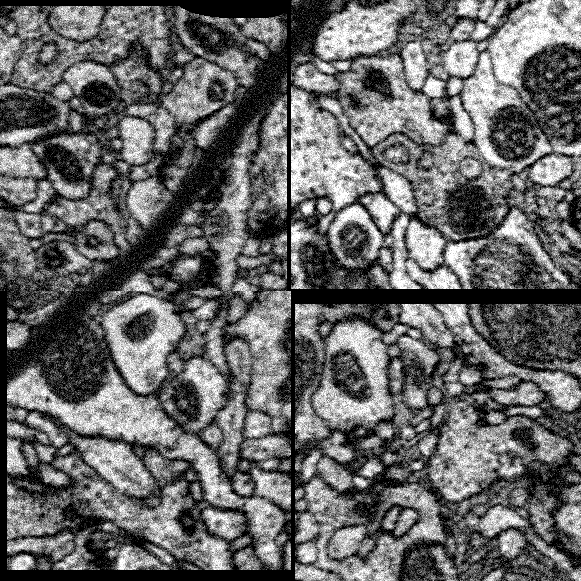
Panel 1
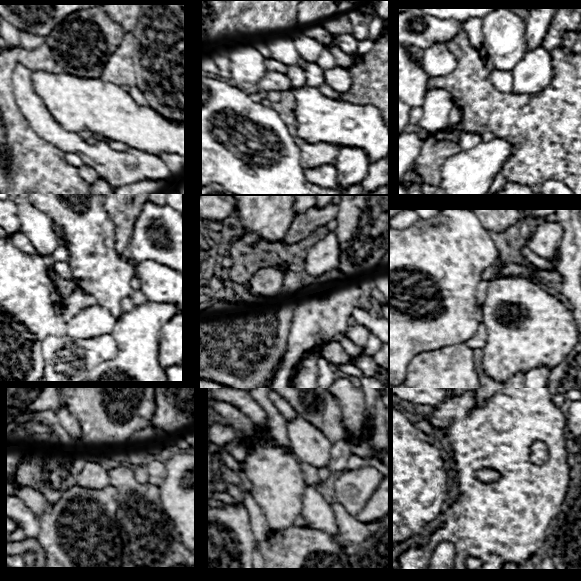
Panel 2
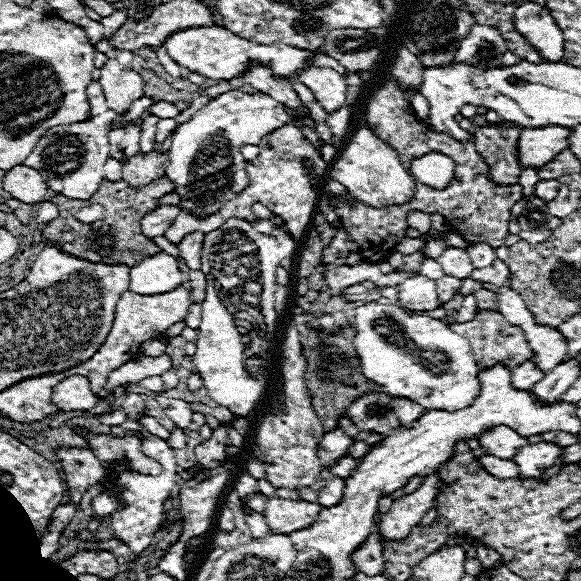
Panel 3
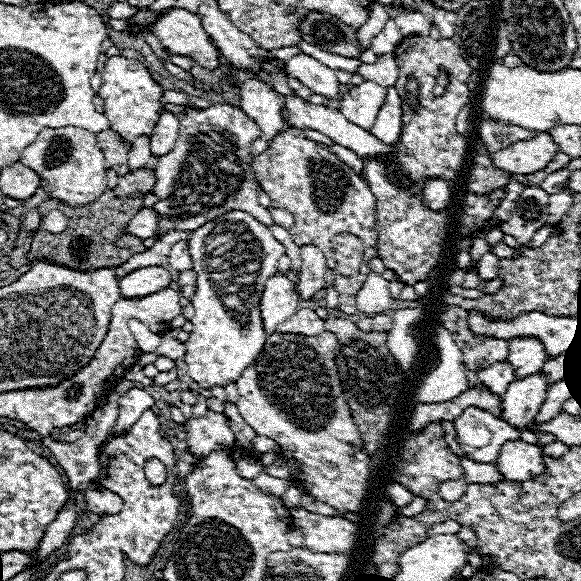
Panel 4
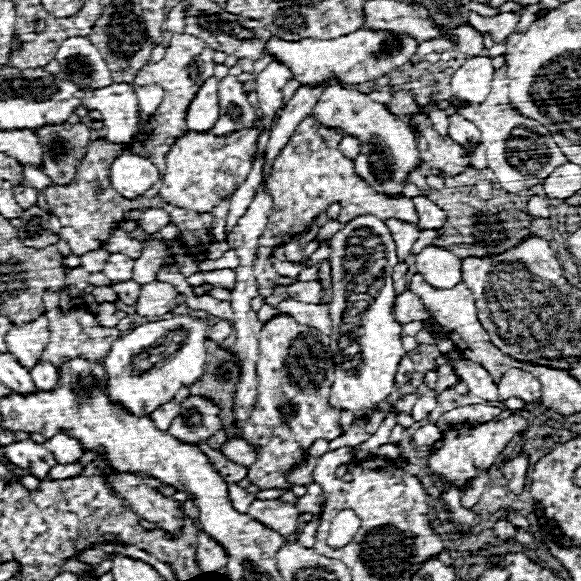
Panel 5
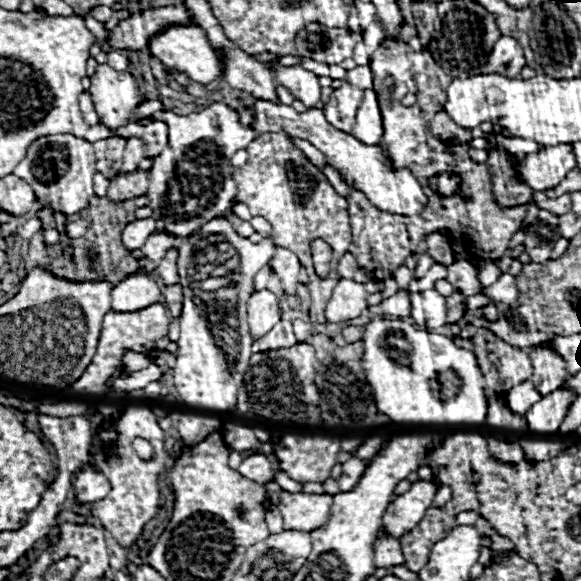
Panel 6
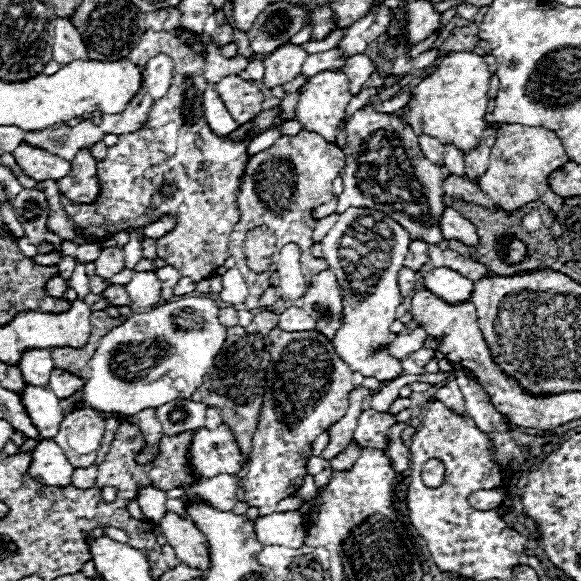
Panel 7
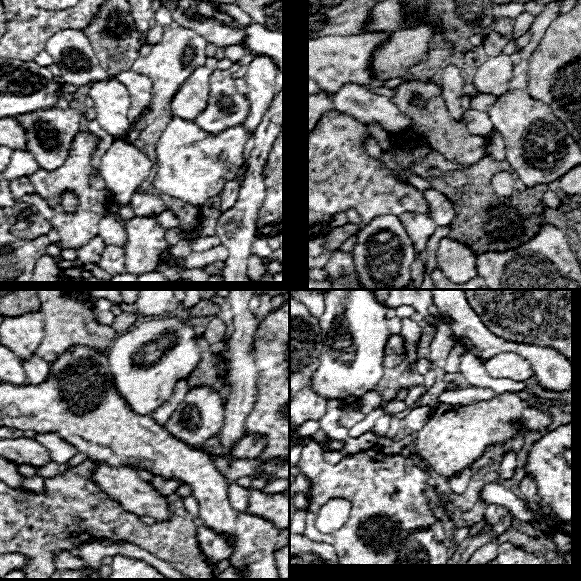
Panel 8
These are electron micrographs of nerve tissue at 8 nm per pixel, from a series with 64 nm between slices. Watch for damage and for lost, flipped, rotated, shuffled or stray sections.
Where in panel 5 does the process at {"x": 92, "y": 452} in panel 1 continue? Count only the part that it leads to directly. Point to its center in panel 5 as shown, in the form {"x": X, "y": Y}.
{"x": 147, "y": 504}

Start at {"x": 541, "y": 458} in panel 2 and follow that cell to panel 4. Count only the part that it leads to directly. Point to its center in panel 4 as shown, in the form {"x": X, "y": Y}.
{"x": 156, "y": 471}

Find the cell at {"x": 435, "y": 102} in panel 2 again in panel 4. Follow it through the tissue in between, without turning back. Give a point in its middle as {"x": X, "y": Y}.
{"x": 397, "y": 492}

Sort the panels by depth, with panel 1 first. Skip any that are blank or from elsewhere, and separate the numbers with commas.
1, 8, 5, 3, 6, 4, 7, 2

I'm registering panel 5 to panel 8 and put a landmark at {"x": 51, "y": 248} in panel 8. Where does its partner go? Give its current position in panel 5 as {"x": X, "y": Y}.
{"x": 60, "y": 258}

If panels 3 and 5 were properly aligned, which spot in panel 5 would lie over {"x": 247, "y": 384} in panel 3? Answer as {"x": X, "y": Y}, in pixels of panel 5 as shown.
{"x": 356, "y": 375}

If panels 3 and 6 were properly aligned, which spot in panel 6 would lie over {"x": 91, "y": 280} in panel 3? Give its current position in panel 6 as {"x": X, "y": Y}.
{"x": 79, "y": 296}

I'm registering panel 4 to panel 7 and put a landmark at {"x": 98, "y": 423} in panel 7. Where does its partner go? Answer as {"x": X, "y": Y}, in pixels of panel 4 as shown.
{"x": 458, "y": 417}

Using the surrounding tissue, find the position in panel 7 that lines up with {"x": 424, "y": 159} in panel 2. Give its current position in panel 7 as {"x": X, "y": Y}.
{"x": 164, "y": 549}

